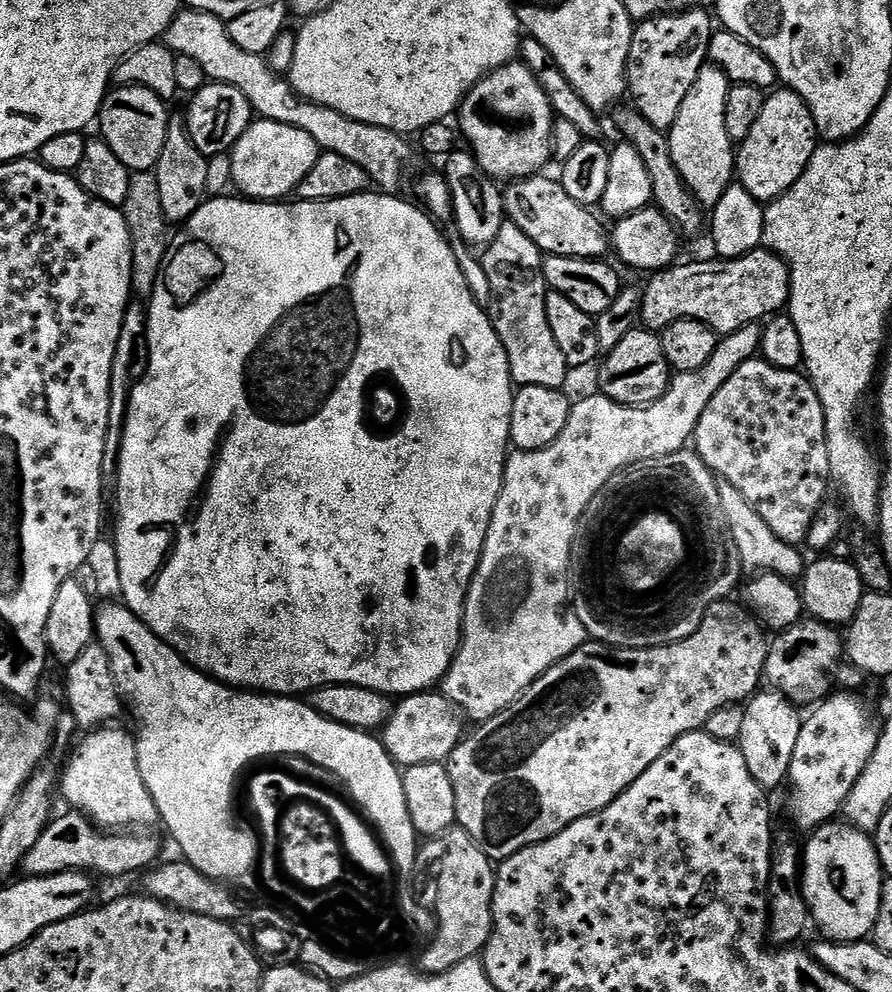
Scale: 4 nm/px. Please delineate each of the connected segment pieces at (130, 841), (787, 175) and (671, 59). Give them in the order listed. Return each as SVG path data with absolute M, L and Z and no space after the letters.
M75 810L59 816L48 821L42 838L38 838L30 854L26 854L22 868L28 876L53 876L63 872L83 872L97 877L128 876L131 872L151 869L160 860L160 840L148 836L152 834L113 834L97 828L87 816Z
M781 87L765 99L758 122L754 122L750 134L739 141L735 170L738 184L758 201L774 201L802 178L817 147L816 123L806 102L791 88Z
M693 8L686 12L654 16L651 20L641 20L635 25L628 59L628 92L636 111L643 114L650 126L667 130L671 128L674 118L678 118L678 110L682 110L682 102L686 102L686 94L690 94L694 78L698 78L700 69L708 60L708 47L714 31L708 15L705 9Z

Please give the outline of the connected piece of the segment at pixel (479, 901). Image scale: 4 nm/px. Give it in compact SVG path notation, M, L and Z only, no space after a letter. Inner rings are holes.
M463 830L447 833L448 849L440 860L440 873L436 876L436 906L434 905L434 935L419 953L419 971L437 976L458 962L479 957L492 933L492 899L497 869L488 855Z

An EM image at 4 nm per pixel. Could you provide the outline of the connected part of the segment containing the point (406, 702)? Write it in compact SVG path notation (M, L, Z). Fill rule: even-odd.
M440 690L414 692L405 696L393 707L391 716L384 723L382 739L384 749L401 769L423 764L444 764L452 751L466 735L465 717L459 708Z

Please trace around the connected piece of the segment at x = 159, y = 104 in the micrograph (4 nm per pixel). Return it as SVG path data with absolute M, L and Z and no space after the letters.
M121 85L105 96L98 117L99 133L130 172L155 169L168 133L170 113L167 108L167 103L152 90L136 85Z

